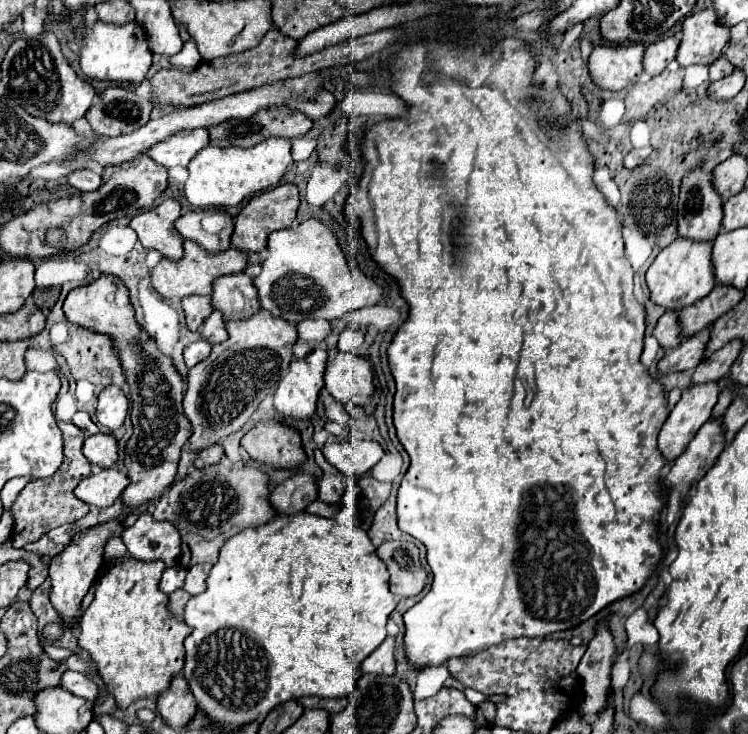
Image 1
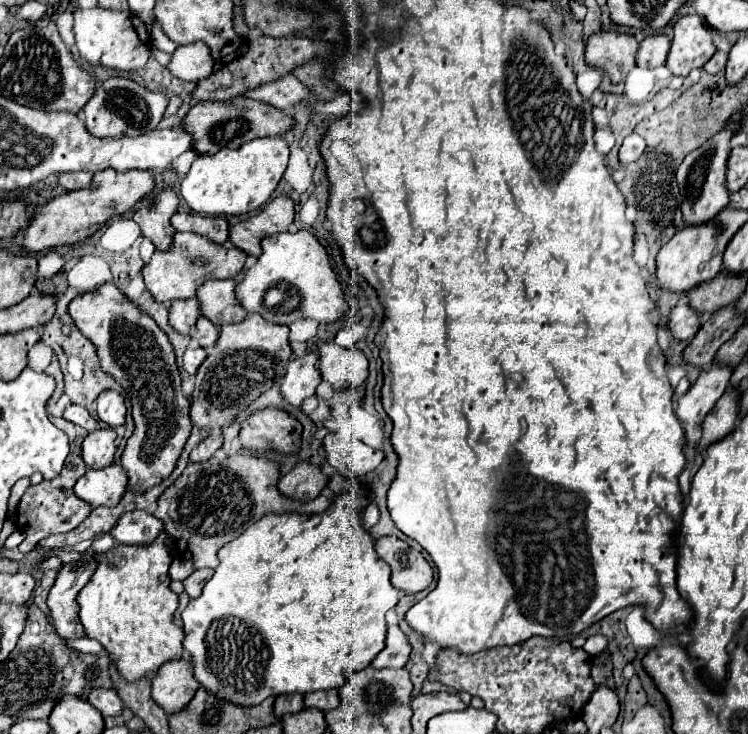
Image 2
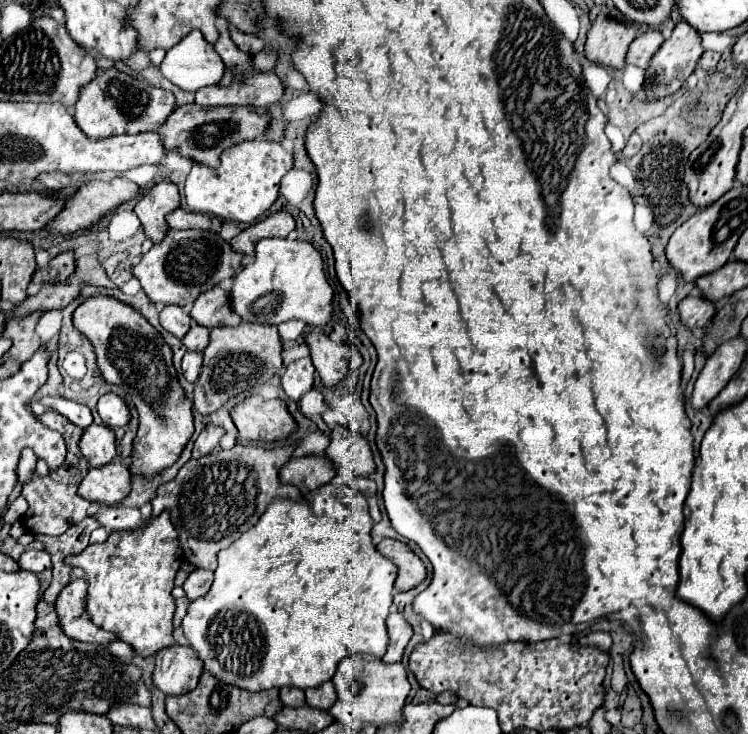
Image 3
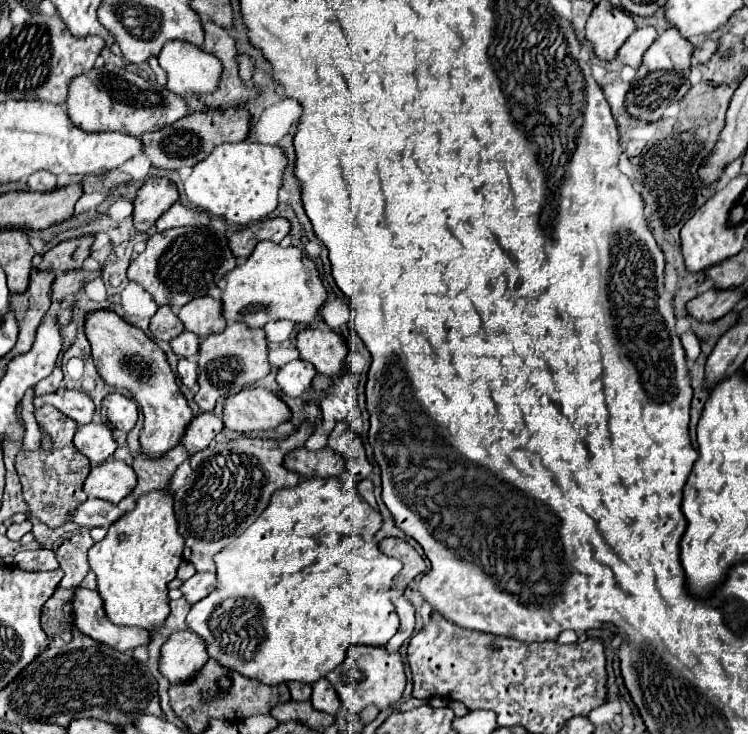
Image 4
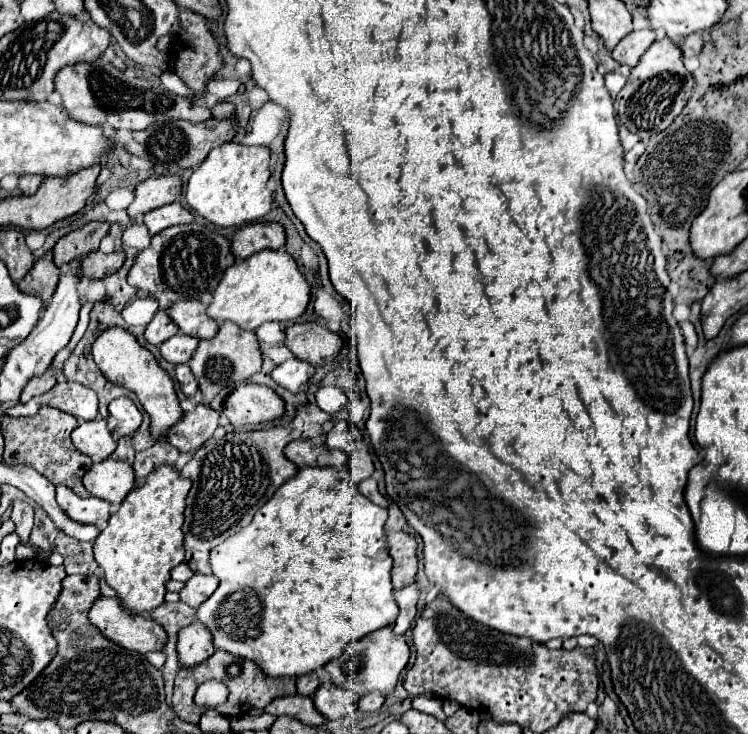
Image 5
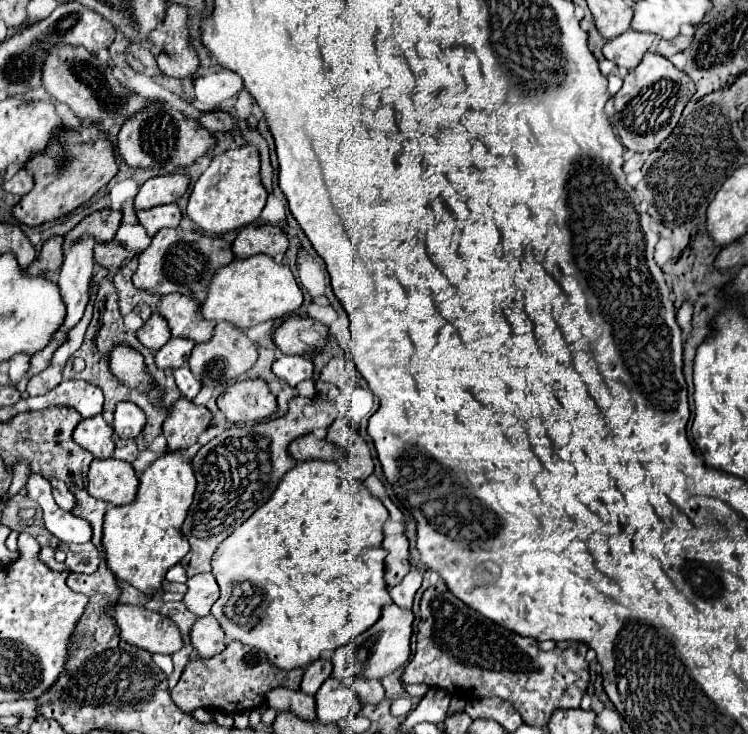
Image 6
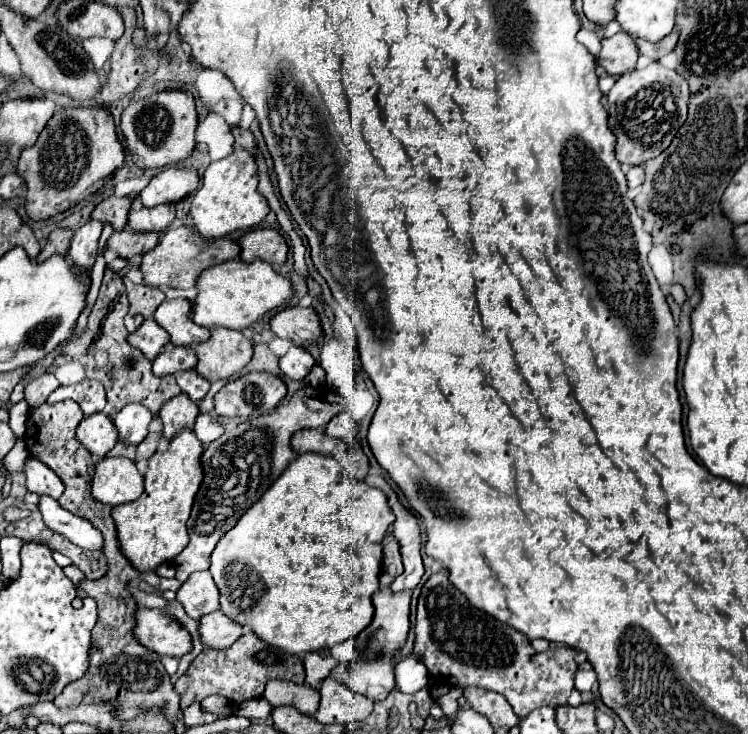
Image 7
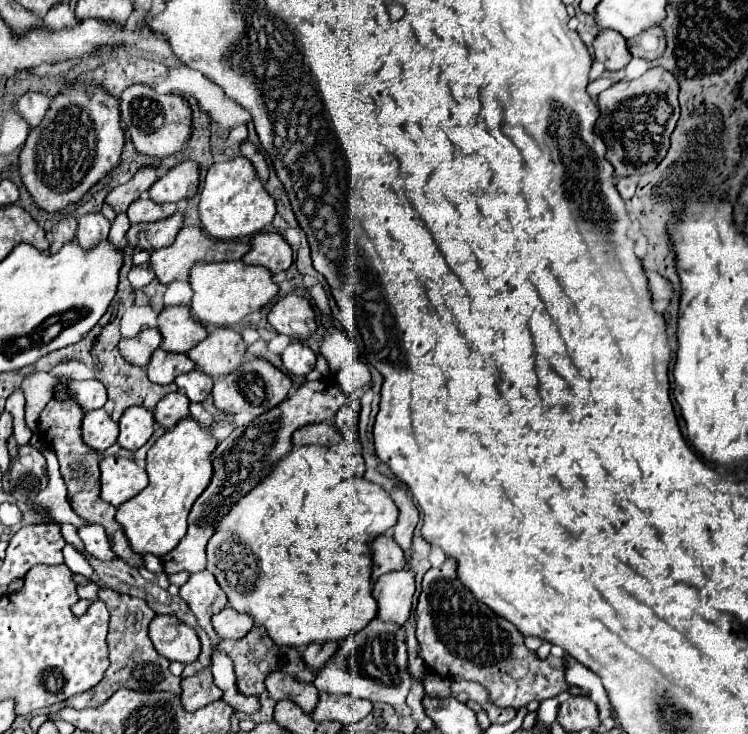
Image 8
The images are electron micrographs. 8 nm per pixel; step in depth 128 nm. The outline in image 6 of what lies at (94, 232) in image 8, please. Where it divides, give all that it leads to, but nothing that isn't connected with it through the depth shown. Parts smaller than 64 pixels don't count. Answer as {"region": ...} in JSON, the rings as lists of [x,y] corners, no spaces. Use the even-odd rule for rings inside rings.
{"region":[[[82,236],[66,250],[64,264],[58,276],[58,286],[66,302],[66,320],[54,334],[54,340],[62,340],[84,314],[90,296],[88,290],[94,268],[94,244],[94,236]]]}

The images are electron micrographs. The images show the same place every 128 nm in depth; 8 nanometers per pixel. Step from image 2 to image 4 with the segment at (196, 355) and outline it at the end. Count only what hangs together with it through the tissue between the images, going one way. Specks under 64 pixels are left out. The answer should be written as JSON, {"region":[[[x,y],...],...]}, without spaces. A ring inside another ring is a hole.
{"region":[[[182,358],[178,362],[178,374],[184,386],[194,388],[196,386],[196,378],[198,378],[198,366],[194,362],[194,358]]]}

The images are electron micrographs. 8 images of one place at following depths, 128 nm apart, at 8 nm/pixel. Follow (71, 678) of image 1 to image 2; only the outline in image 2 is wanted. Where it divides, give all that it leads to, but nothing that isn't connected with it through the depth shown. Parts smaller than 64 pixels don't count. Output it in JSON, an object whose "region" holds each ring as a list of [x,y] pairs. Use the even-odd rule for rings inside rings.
{"region":[[[100,688],[92,690],[88,702],[96,706],[102,712],[102,716],[110,716],[110,718],[122,716],[126,708],[126,704],[120,700],[120,696],[114,690],[100,690]]]}

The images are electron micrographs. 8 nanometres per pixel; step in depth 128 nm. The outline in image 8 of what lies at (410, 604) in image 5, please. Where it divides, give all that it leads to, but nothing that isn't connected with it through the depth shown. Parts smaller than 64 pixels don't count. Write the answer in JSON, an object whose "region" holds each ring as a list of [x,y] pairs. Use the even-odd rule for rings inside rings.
{"region":[[[368,470],[366,472],[366,478],[372,480],[372,482],[376,482],[376,484],[380,484],[392,496],[392,500],[396,502],[396,506],[400,510],[400,516],[398,516],[398,522],[394,526],[394,540],[402,546],[404,552],[410,552],[412,532],[414,532],[416,524],[418,524],[418,510],[416,510],[412,498],[406,494],[404,488],[398,486],[398,482],[382,476],[376,470]]]}

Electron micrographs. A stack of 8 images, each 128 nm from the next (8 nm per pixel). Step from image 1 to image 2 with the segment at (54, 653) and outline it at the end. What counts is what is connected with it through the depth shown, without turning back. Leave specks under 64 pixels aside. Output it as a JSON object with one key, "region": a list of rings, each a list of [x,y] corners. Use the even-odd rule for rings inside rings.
{"region":[[[80,638],[80,640],[68,640],[66,642],[70,648],[78,650],[78,652],[86,652],[86,654],[104,654],[104,648],[98,640],[90,640],[90,638]]]}

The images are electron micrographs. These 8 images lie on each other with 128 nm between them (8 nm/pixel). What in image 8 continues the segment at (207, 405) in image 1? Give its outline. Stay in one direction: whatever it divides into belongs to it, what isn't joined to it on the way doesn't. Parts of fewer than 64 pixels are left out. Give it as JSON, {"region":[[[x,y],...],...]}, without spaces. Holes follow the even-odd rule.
{"region":[[[216,328],[198,346],[194,346],[188,356],[196,366],[212,378],[230,374],[236,370],[246,354],[246,344],[242,336],[230,328]]]}

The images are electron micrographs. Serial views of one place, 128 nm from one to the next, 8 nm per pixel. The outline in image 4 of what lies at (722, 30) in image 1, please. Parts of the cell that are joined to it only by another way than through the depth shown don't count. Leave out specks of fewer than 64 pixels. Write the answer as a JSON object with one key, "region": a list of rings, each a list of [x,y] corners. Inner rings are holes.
{"region":[[[674,28],[658,36],[652,42],[652,46],[646,50],[644,60],[630,84],[630,90],[626,94],[626,112],[644,122],[660,120],[664,110],[670,104],[680,102],[690,90],[690,82],[688,82],[690,58],[692,58],[692,44],[686,38],[682,38]]]}

